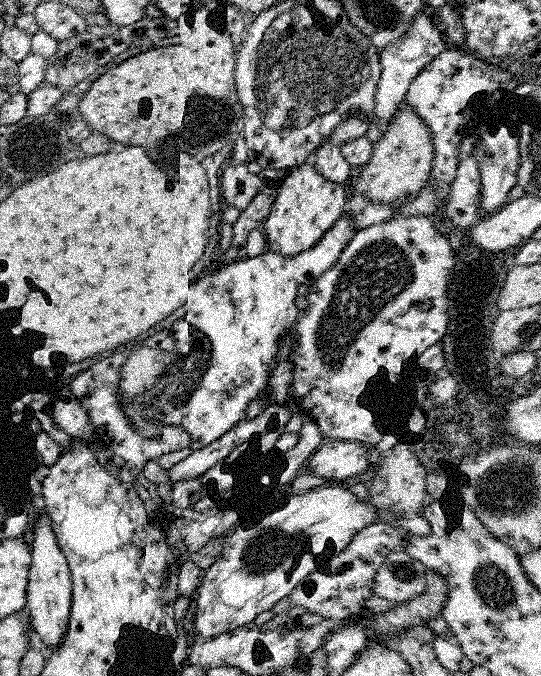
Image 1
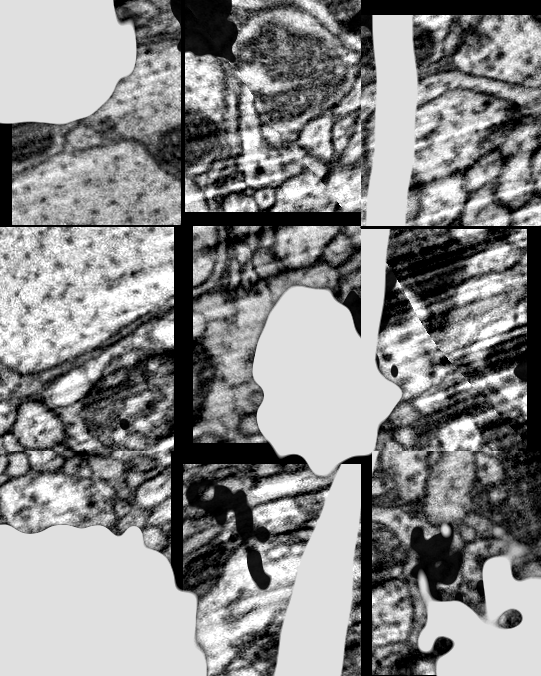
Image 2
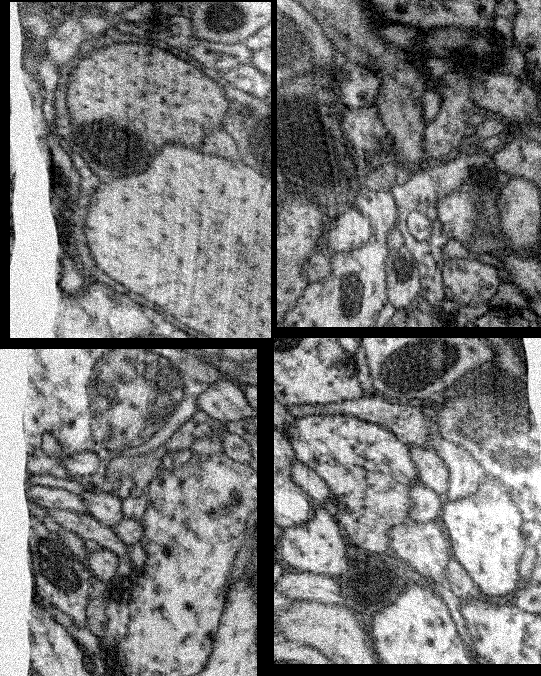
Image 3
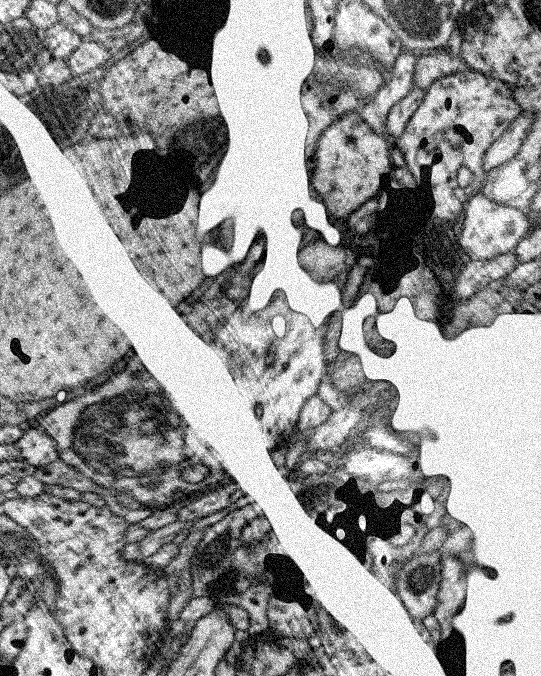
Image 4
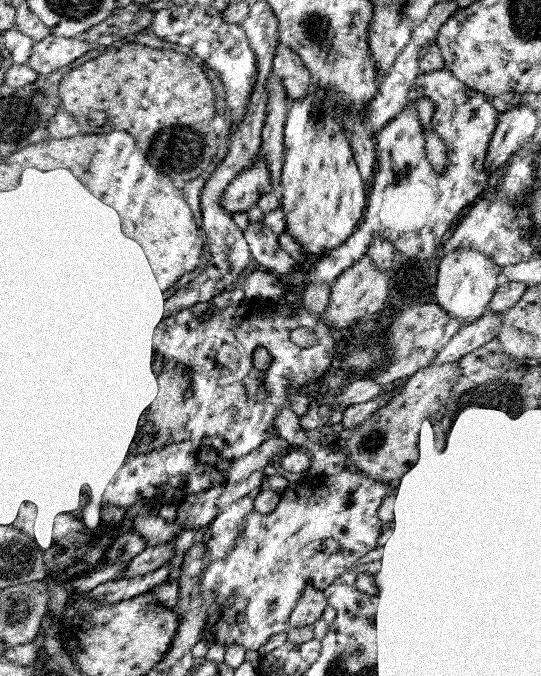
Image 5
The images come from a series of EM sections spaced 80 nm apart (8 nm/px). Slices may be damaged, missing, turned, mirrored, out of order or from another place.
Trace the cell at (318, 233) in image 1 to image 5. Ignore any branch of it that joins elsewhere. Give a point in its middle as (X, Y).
(322, 190)

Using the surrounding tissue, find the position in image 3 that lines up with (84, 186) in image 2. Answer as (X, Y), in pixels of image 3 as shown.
(221, 196)

